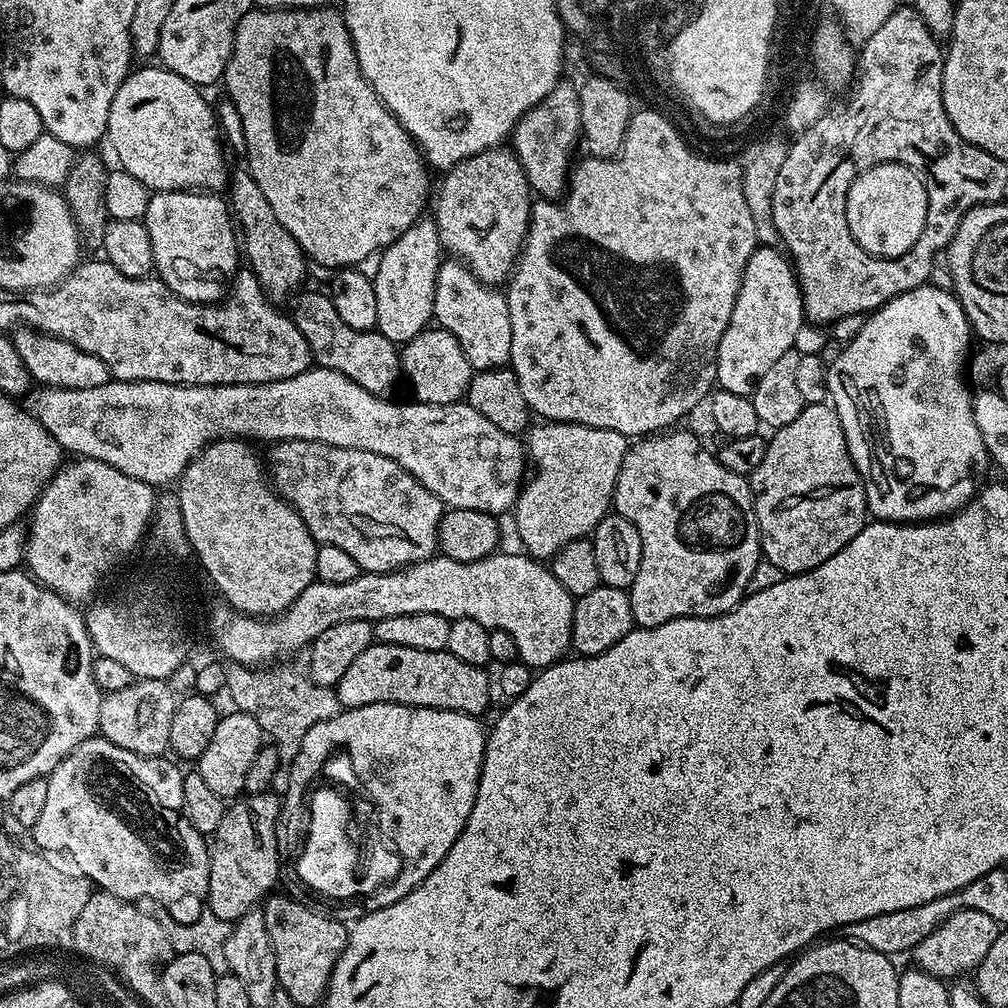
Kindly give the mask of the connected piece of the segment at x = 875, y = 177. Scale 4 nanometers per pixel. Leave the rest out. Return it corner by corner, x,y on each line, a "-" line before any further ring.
896,162
874,164
858,182
854,182
852,190
848,190
842,208
852,240
872,262
880,264
902,262
902,258
918,248
926,224
926,212
928,208
920,182

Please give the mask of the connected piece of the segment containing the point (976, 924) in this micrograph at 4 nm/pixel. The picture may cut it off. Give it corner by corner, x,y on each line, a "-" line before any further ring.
963,908
950,914
950,918
946,918
942,926
938,926
938,930
934,930
934,934
926,934
926,938
922,938
922,942
918,942
916,948
912,949
910,956
911,959
916,959
913,960
915,967
926,974
941,978
960,978
963,977
960,976
963,972
971,973
982,962
982,958
986,958
990,946
994,946
994,938
998,938
1001,931
1001,925
990,918
990,914

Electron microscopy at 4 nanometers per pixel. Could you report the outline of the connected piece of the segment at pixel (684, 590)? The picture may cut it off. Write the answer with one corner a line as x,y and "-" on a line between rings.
668,430
663,434
649,434
637,439
624,456
620,473
616,479
616,489
612,495
615,515
629,520
642,538
642,566
638,566
638,578
634,578
628,592
636,624
642,628
662,626
666,622
687,616
720,616
723,612
728,612
744,599
748,592
750,574
754,574
754,566
758,566
758,562
762,558
760,531
756,521
756,501
751,483
745,477
727,469
720,461
719,455
715,451
711,452
706,445
700,444
699,438
694,433
676,431

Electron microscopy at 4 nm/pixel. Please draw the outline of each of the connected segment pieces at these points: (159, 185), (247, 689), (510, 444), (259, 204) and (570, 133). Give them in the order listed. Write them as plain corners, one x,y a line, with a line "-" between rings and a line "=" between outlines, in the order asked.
140,66
129,71
128,77
118,86
114,102
110,102
107,143
112,143
116,156
120,159
119,167
134,174
152,192
182,192
185,190
220,190
225,187
230,171
224,165
226,148
222,143
222,133
213,105
203,96
195,84
186,82
178,74
163,66
=
229,663
226,667
226,696
232,699
231,707
242,714
250,714
250,718
254,718
254,722
258,722
258,726
264,731
265,737
275,746
280,755
280,763
282,766
274,773
274,782
271,791
277,794
284,794
289,791
288,783
290,782
290,765
294,762
294,758
298,754
298,750
302,746
302,738
306,738
306,730
310,730
310,726
318,726
318,722
326,722
330,718
334,718
342,710
340,700
336,696
335,688
327,688
326,686
318,686
306,674
300,676
296,672
272,672
276,670
268,670
263,676
263,671
249,668
243,664
=
319,366
310,367
294,378
282,378
265,384
167,384
166,382
154,382
153,380
118,380
110,378
102,386
92,386
90,388
49,388
40,386
29,391
28,395
23,397
22,400
23,407
27,408
28,413
40,421
40,425
57,440
65,453
76,452
72,454
80,458
101,460
110,466
114,466
114,470
122,470
122,474
130,474
130,478
138,478
138,482
146,482
153,486
168,486
171,485
168,484
171,480
172,483
179,481
180,475
184,473
189,462
197,454
204,451
213,440
223,440
225,438
245,438
250,442
257,442
256,440
268,440
267,442
309,440
310,442
322,442
330,446
361,448
362,450
370,450
374,454
382,454
386,458
398,462
398,466
402,466
402,470
406,470
414,478
418,478
418,482
422,482
422,486
426,486
426,490
430,490
430,494
438,497
448,508
501,514
500,512
506,511
507,508
509,511
515,505
516,497
520,495
520,489
526,479
526,471
524,472
524,464
526,468
526,448
517,437
498,430
498,426
494,426
494,422
486,422
486,418
482,418
482,414
478,414
478,410
474,410
467,402
458,404
421,404
419,402
395,404
396,402
392,398
370,394
370,390
362,390
362,386
358,386
358,382
346,378
346,374
342,374
338,370
=
250,174
243,175
231,177
230,208
242,233
242,252
243,255
244,252
248,255
247,267
258,278
264,295
269,300
291,301
305,287
304,275
306,277
309,275
309,261
305,257
303,246
296,241
294,234
290,234
290,230
286,230
286,226
278,222
278,214
270,210
270,202
266,202
266,194
258,190
258,182
254,182
=
556,83
550,94
542,98
542,102
520,116
510,137
510,148
520,160
529,189
537,197
563,197
570,179
570,169
574,164
572,155
576,152
576,144
578,148
581,140
580,94
575,83

